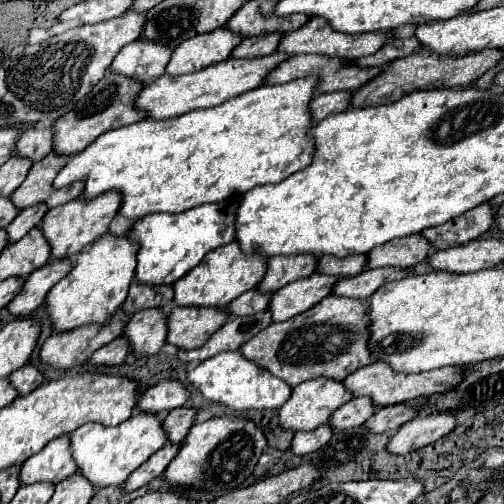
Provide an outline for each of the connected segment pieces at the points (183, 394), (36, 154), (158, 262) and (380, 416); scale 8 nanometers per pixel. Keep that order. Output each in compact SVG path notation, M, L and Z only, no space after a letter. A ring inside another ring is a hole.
M166 380L166 382L158 382L156 386L148 388L140 396L136 410L154 414L154 416L162 416L178 406L184 406L186 400L188 400L188 392L178 382Z
M28 128L20 134L16 142L16 154L28 158L30 162L40 162L52 152L52 130L34 130Z
M224 200L216 204L196 206L188 212L168 216L168 214L154 214L136 220L126 238L138 244L136 252L136 280L142 284L174 284L186 272L200 264L200 260L234 240L234 214L238 208L238 200Z
M394 404L394 406L384 406L376 410L376 414L370 416L370 420L364 422L364 428L376 434L382 432L396 432L404 422L414 418L414 410L404 404Z

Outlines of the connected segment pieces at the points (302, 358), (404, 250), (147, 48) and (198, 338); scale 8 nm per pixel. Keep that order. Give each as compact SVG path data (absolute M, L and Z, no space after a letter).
M326 296L312 310L306 310L288 322L270 324L260 330L254 338L240 346L238 352L260 364L260 368L270 370L272 376L284 380L292 388L320 376L340 382L370 362L366 306L362 300L354 298Z
M420 234L404 236L400 240L390 240L388 244L382 244L380 248L372 248L372 252L368 252L366 270L380 266L410 268L422 262L428 256L428 252L430 252L430 244Z
M136 40L126 44L122 52L118 52L114 62L110 64L110 72L118 76L128 76L132 80L150 82L164 74L170 54L172 50L162 44Z
M174 308L168 316L166 342L178 350L200 348L224 322L228 314L218 308Z

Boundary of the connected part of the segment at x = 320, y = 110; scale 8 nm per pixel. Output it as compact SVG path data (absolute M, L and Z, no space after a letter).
M334 92L334 94L320 94L320 96L312 98L310 104L308 104L312 124L324 120L328 114L342 112L344 108L348 108L348 98L350 96L352 96L352 92Z

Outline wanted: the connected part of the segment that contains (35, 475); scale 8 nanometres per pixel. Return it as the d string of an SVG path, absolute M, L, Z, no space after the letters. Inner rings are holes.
M62 436L58 440L52 440L40 450L36 456L30 456L22 464L22 470L18 474L20 486L36 484L36 482L50 482L58 484L60 480L66 480L68 476L76 474L76 464L70 456L68 436Z

